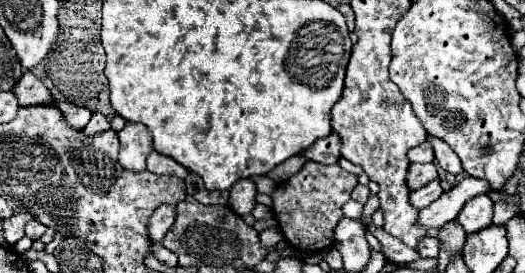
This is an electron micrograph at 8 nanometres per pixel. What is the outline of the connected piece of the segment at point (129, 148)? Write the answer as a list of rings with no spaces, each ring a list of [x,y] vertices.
[[[126,123],[122,131],[118,131],[120,139],[120,155],[118,163],[134,173],[142,173],[146,169],[146,159],[152,153],[152,137],[144,125]]]

